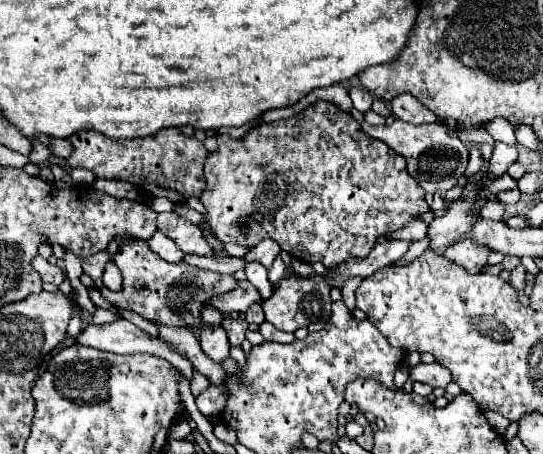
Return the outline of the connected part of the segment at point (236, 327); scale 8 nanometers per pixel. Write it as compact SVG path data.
M223 318L221 326L227 330L229 342L231 346L241 346L245 340L245 332L247 332L247 322L245 320L233 320L233 318Z

